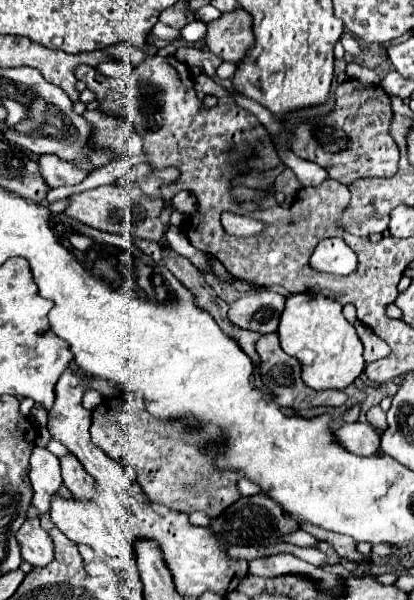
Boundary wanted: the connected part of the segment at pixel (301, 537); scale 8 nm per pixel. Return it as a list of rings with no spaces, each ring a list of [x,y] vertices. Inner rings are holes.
[[[296,530],[292,532],[288,538],[284,538],[284,542],[290,542],[294,546],[308,546],[308,548],[316,548],[320,544],[318,538],[314,538],[312,534],[304,532],[304,530]]]

